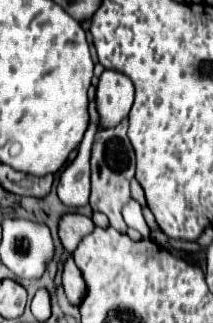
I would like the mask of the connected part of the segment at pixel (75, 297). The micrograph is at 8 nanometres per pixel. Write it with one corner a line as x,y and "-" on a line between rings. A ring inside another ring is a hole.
69,256
65,262
63,262
63,272
61,272
61,282
63,282
63,290
69,298
69,302
73,306
79,306
83,296
85,296
85,282
83,282
83,276
79,272
79,268
75,266
73,262
73,256

